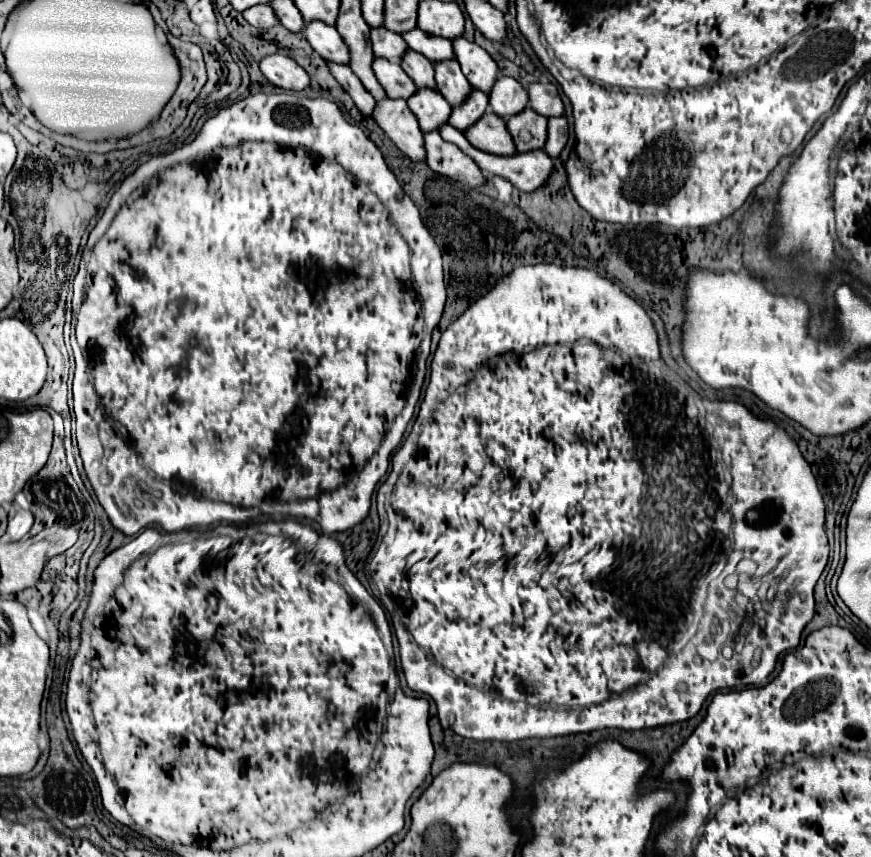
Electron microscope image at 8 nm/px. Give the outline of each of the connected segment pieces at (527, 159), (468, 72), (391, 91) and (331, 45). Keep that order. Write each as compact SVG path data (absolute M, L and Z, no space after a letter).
M449 122L441 124L439 126L439 134L443 140L459 146L471 160L475 160L475 164L481 168L483 174L495 174L495 176L501 176L505 180L509 180L515 188L519 188L521 192L531 192L535 188L539 188L547 176L551 174L551 168L553 168L553 160L545 154L545 150L531 150L531 152L523 152L523 154L511 154L511 156L497 156L497 154L489 154L489 152L483 152L483 150L477 150L473 148L467 138L463 136L463 132L459 132L457 128L453 128Z
M457 36L455 40L451 40L451 44L453 44L455 58L461 64L465 78L471 82L471 86L475 86L487 94L497 76L495 60L481 46L465 40L463 36Z
M375 56L373 72L389 98L405 98L407 100L417 90L415 82L403 72L403 68L399 66L397 60L387 60L383 56Z
M309 20L303 26L303 36L311 44L311 48L319 52L319 56L323 56L325 60L349 64L347 46L343 44L343 38L339 36L335 26L325 24L321 20Z

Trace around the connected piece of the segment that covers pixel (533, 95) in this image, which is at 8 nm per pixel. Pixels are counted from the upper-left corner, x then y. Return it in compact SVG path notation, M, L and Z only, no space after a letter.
M529 84L529 106L539 112L541 116L561 116L563 114L563 102L559 98L559 92L553 84Z

